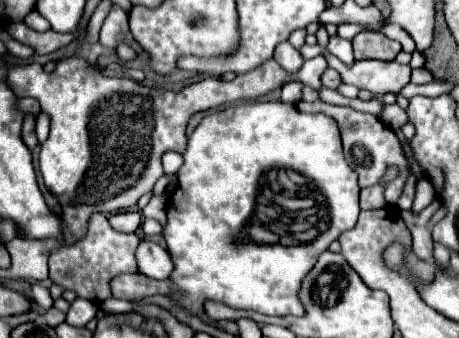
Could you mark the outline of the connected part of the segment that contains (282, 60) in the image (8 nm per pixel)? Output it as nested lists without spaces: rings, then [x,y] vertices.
[[[284,41],[284,43],[280,43],[280,45],[276,47],[274,59],[276,59],[286,71],[296,71],[296,69],[304,63],[300,51],[294,49],[288,41]]]

